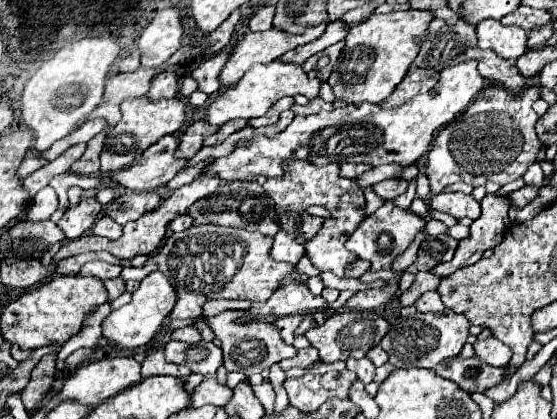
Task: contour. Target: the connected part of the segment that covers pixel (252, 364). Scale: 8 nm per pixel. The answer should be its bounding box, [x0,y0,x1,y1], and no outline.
[207,311,297,377]

